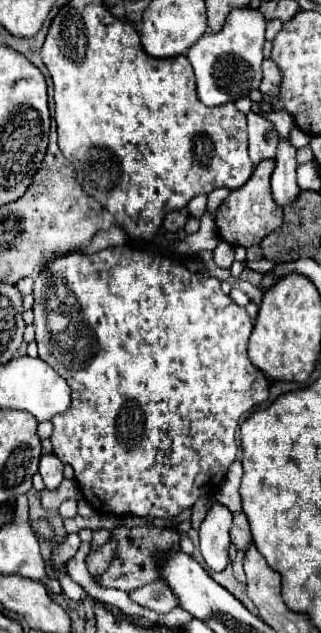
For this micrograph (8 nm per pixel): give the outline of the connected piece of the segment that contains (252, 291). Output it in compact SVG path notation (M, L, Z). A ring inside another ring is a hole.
M240 281L238 288L244 291L244 293L248 295L250 301L252 301L254 304L259 305L261 303L263 292L256 286L247 281Z

